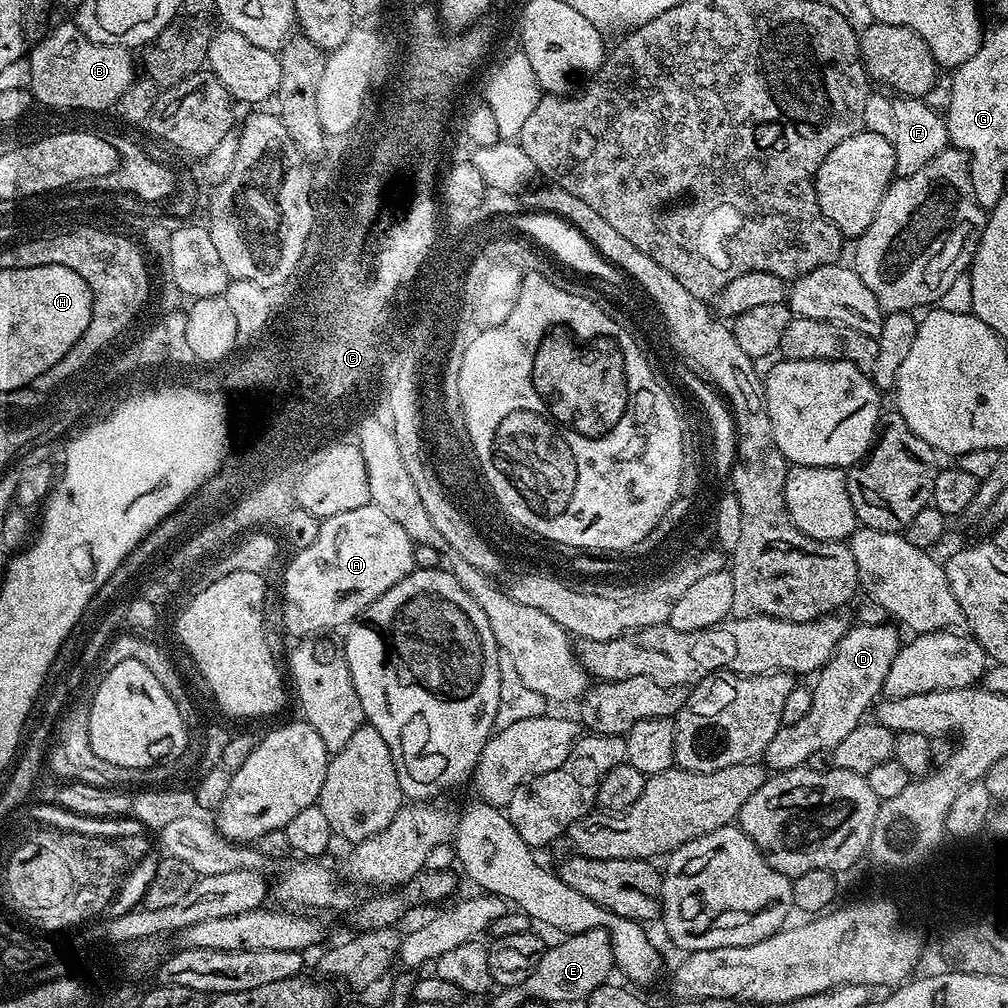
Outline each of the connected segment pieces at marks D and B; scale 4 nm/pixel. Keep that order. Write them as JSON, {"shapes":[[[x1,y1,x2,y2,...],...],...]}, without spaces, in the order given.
{"shapes":[[[895,623,888,624,855,624,838,642,836,653,830,657,815,677,812,688,814,702,806,718,797,724,786,724,780,727,778,734,770,738,762,760,769,769,785,772,788,768,799,768,807,765,810,754,817,750,831,750,854,730,869,715,870,709,877,703,884,691,886,673,894,663,894,654,898,654,902,643,901,629]],[[75,23,60,24,56,29,40,37,28,53,30,62,30,82,32,99,37,105,45,104,48,108,108,108,115,105,126,94,126,90,137,79,138,68,132,65,133,53,121,44,99,44,80,33]]]}

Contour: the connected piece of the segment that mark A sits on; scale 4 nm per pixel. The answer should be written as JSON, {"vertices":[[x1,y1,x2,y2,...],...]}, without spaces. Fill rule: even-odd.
{"vertices":[[377,504,358,506,358,510,342,510,342,514,323,517,318,538,310,546,299,549,284,572,284,628,292,638,312,638,324,634,327,628,347,625,365,612,390,586,394,586,413,571,414,542]]}

